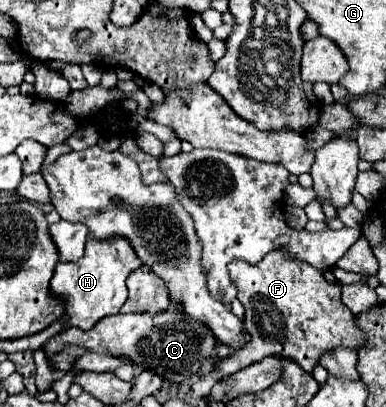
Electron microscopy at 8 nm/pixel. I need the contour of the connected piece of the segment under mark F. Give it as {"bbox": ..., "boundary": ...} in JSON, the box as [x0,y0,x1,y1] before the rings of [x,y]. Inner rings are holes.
{"bbox":[221,249,365,377],"boundary":[[[285,249],[267,253],[257,265],[241,259],[231,261],[229,275],[239,289],[237,299],[245,307],[245,329],[249,329],[253,341],[223,361],[221,377],[229,377],[239,369],[257,363],[269,353],[287,357],[311,373],[323,351],[339,345],[357,349],[361,341],[365,341],[355,327],[355,317],[351,317],[351,311],[341,303],[341,287],[327,283],[321,269],[293,259]]]}

